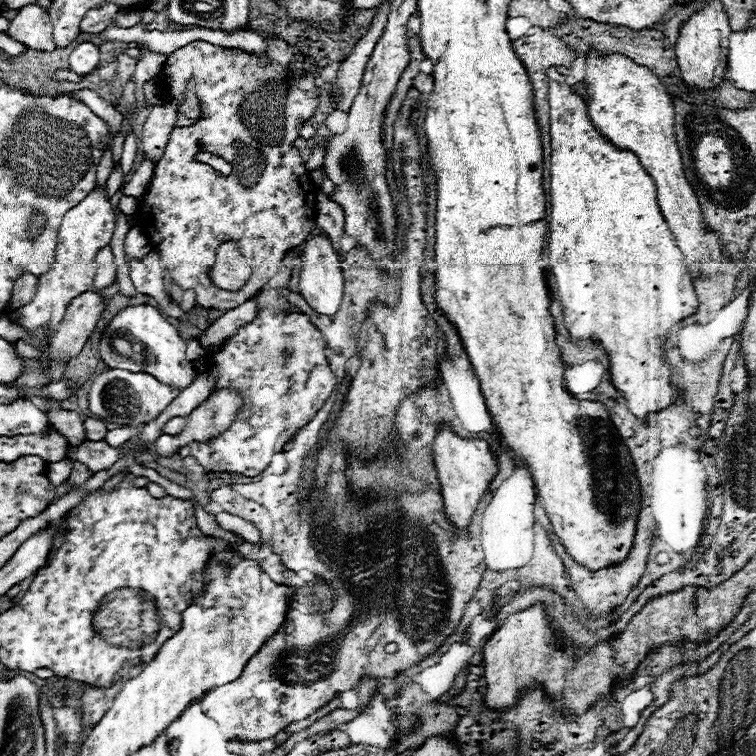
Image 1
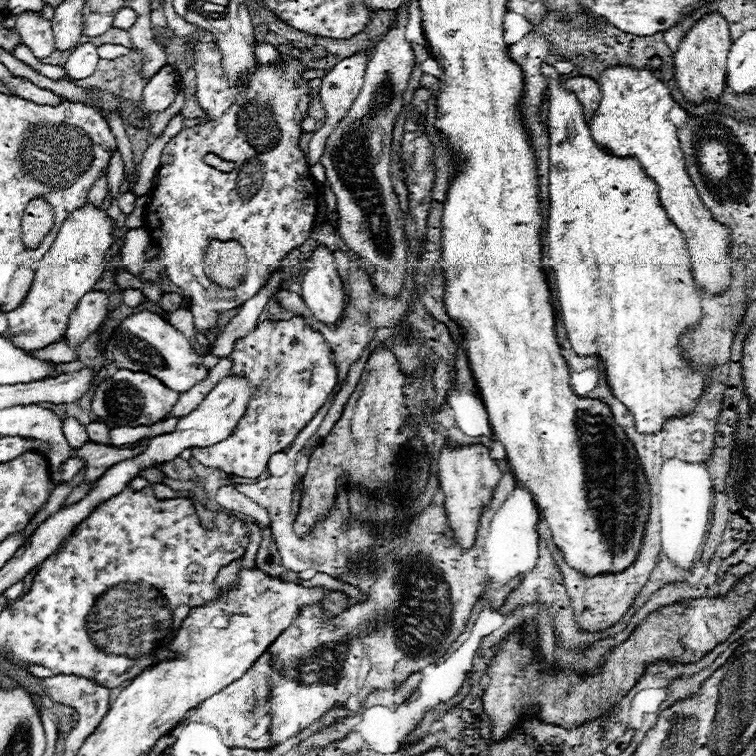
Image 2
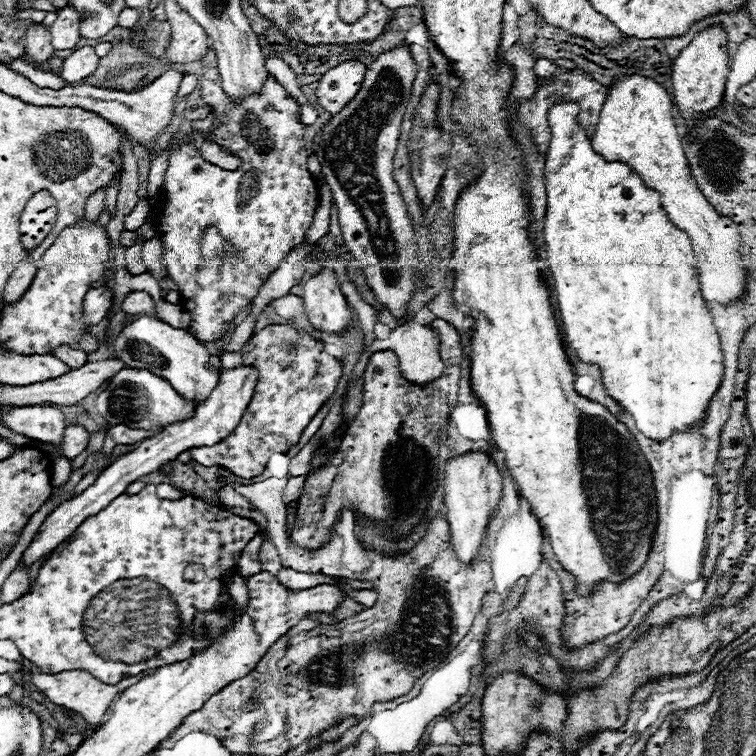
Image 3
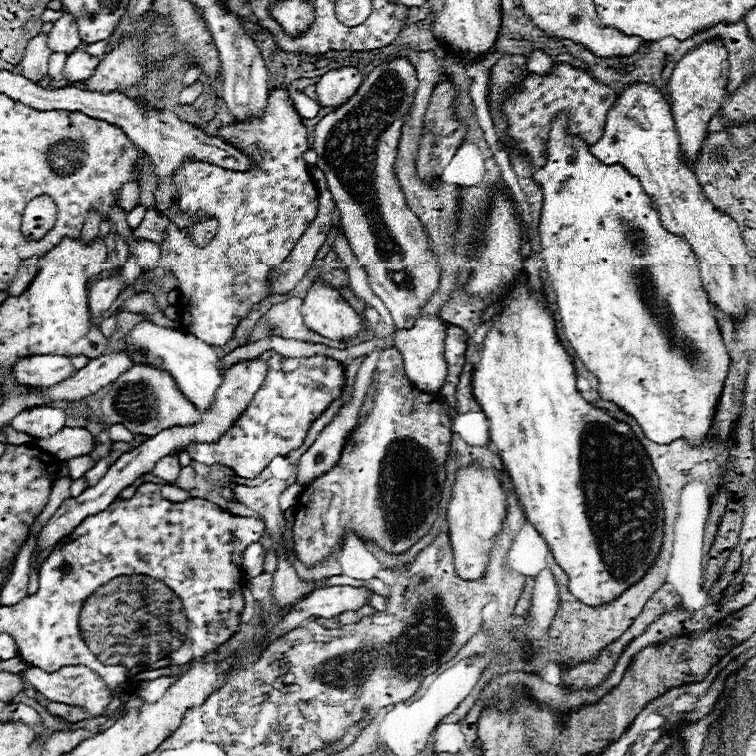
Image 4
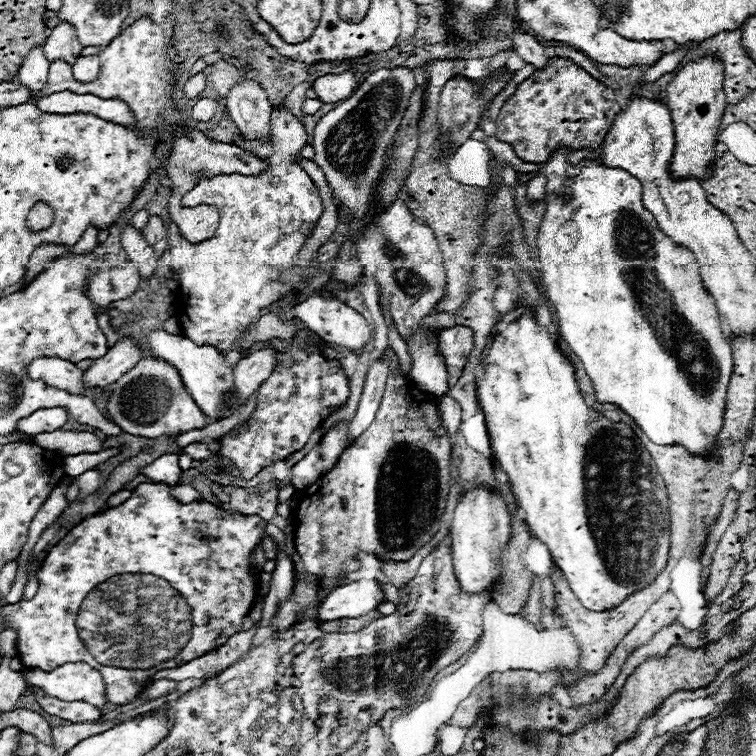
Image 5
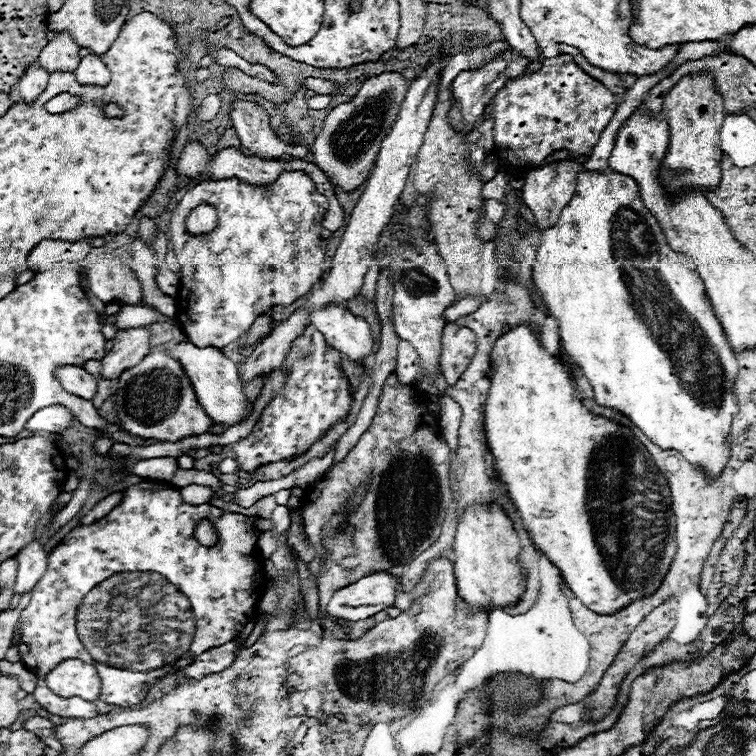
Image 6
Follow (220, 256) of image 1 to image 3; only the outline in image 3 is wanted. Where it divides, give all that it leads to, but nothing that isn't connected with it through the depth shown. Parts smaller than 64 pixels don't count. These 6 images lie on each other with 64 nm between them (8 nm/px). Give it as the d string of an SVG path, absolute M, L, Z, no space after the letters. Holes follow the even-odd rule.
M208 226L208 228L202 232L200 248L202 248L204 256L212 258L212 256L214 256L214 252L216 252L216 250L222 250L224 246L226 246L226 248L230 248L230 246L222 240L222 236L218 234L218 228L216 228L216 226Z

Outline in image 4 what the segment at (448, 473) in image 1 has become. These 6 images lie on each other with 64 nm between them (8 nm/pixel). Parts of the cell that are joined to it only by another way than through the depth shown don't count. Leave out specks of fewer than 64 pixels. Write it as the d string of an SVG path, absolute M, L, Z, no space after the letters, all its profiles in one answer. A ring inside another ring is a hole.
M470 466L468 470L460 470L460 472L456 474L456 482L454 482L454 488L452 488L452 502L450 502L448 514L446 514L446 518L448 518L448 530L450 530L450 544L452 544L452 552L454 552L454 568L456 568L458 576L464 578L464 580L480 580L480 578L486 574L486 566L488 566L488 562L490 562L490 552L492 552L494 538L496 538L496 534L498 534L498 530L500 530L502 522L504 522L504 516L506 516L506 492L504 492L504 488L500 486L498 478L496 478L494 474L480 474L480 476L478 476L478 474L474 474L476 470L480 470L480 468Z

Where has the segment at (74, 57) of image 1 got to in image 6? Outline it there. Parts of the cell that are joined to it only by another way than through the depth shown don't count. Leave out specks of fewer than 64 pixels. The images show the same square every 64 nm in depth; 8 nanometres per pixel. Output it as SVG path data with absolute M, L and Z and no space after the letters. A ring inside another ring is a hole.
M92 54L80 60L74 76L76 76L78 84L82 84L82 86L106 86L110 82L108 68L102 64L100 58L96 58Z

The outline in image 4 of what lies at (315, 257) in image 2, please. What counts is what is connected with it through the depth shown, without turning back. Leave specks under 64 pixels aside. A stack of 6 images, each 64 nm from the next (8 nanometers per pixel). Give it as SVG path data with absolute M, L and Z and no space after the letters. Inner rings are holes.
M316 282L300 306L304 324L324 338L344 342L364 332L364 318L330 286Z

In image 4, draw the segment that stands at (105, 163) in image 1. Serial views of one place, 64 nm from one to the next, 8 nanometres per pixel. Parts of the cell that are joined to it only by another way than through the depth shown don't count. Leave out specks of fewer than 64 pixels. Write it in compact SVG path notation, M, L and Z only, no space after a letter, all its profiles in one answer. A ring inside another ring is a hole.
M90 212L82 230L82 240L92 242L98 236L98 226L100 226L100 216L96 212Z

